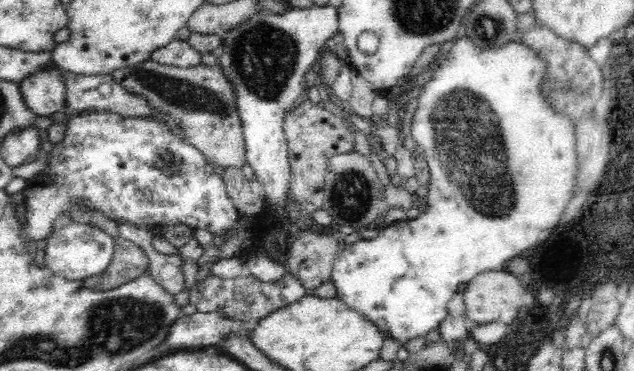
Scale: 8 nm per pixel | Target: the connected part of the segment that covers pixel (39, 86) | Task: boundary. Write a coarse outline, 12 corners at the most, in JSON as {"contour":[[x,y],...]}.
{"contour":[[57,67],[20,81],[40,116],[61,110],[66,72]]}

